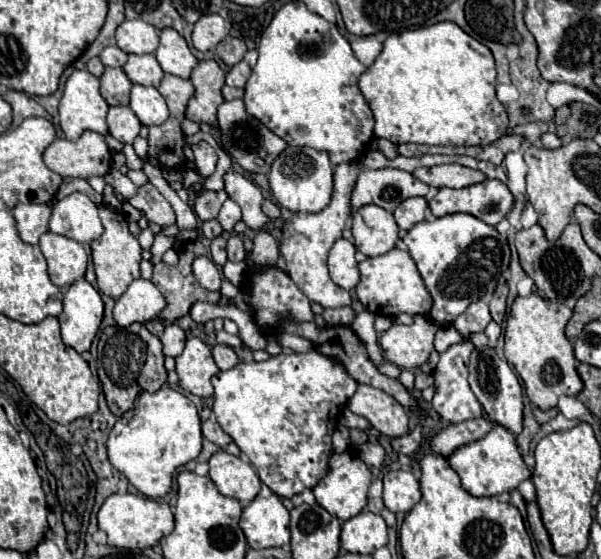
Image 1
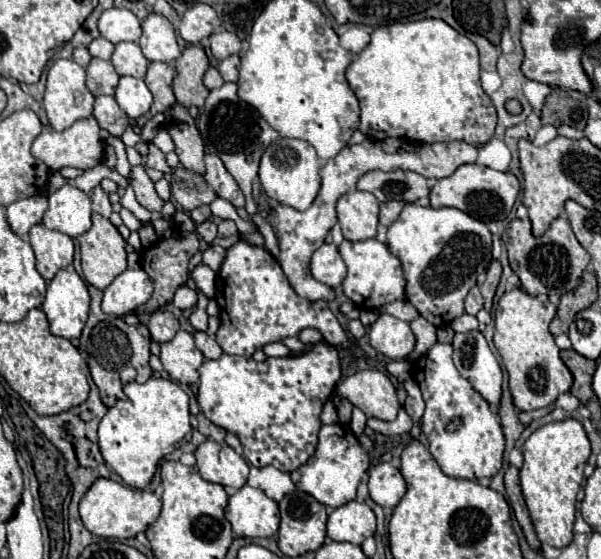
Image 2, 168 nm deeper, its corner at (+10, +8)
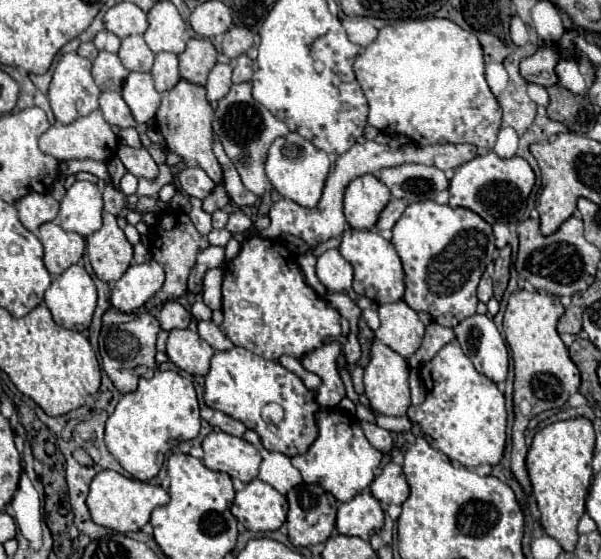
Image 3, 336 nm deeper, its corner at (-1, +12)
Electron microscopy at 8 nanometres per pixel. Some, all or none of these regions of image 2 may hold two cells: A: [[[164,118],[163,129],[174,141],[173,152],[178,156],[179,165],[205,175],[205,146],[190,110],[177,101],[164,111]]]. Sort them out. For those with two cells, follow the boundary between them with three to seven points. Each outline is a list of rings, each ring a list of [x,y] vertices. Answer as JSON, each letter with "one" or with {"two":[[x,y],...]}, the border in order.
{"A":"one"}

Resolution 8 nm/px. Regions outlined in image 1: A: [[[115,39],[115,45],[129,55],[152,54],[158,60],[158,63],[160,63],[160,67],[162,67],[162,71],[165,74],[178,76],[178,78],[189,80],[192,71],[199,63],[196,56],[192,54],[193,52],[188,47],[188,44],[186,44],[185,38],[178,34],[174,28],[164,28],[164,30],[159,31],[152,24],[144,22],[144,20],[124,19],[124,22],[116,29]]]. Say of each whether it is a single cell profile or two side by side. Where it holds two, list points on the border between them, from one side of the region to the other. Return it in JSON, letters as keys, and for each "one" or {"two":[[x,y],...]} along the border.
{"A":{"two":[[159,31],[159,43],[153,54]]}}

